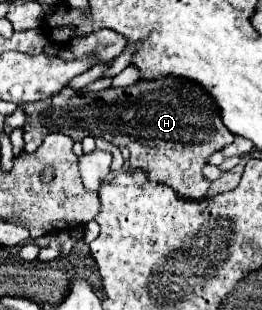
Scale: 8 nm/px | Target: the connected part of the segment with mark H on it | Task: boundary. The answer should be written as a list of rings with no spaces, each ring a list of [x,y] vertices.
[[[174,75],[140,79],[128,87],[110,87],[110,89],[102,89],[98,93],[86,93],[86,95],[66,87],[66,91],[60,91],[50,99],[44,99],[38,103],[26,103],[22,105],[22,109],[26,111],[26,117],[28,117],[28,121],[24,123],[26,153],[36,151],[48,133],[64,133],[72,137],[72,141],[82,141],[86,135],[104,137],[118,147],[130,149],[130,155],[132,155],[130,169],[136,169],[136,167],[146,169],[150,179],[174,187],[182,197],[188,197],[188,199],[202,199],[206,195],[210,181],[202,175],[202,167],[208,163],[208,157],[212,153],[224,149],[234,139],[234,135],[222,123],[218,105],[208,95],[208,91],[204,91],[204,87],[200,87],[190,79],[184,79],[184,77],[178,79]]]

